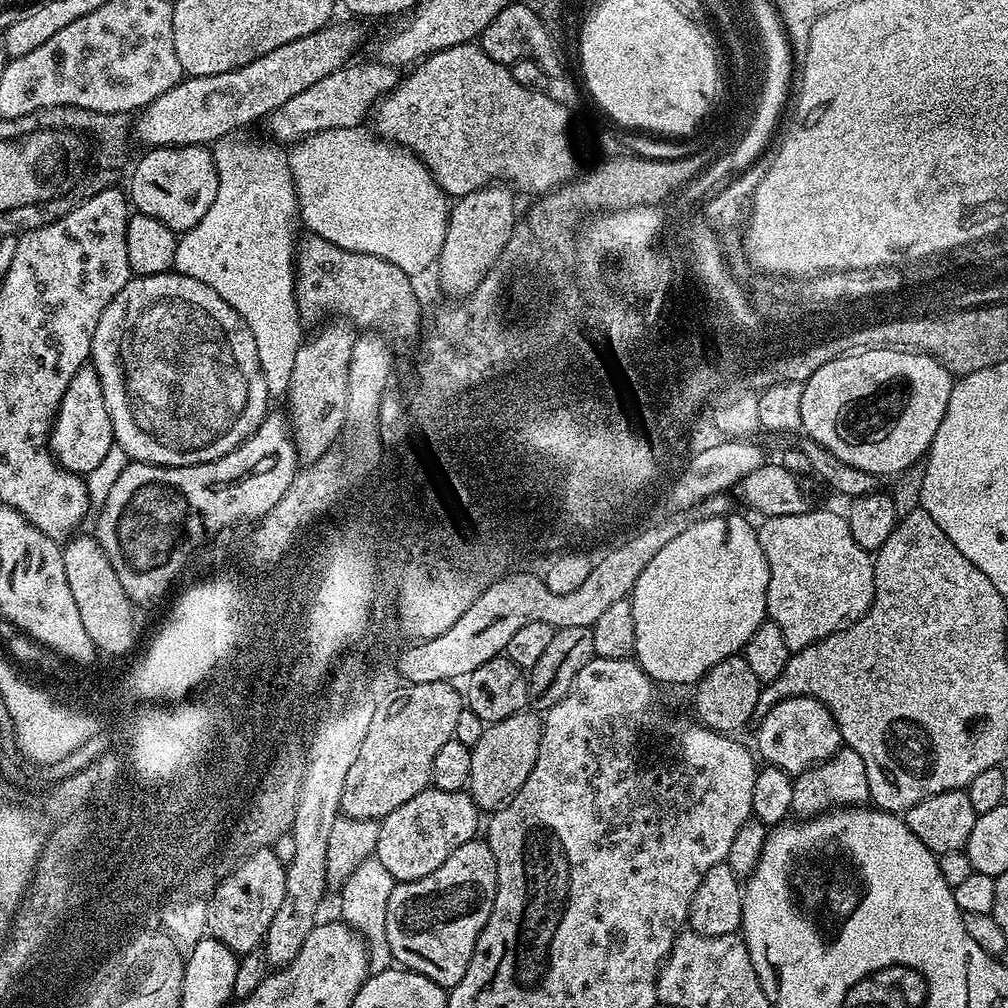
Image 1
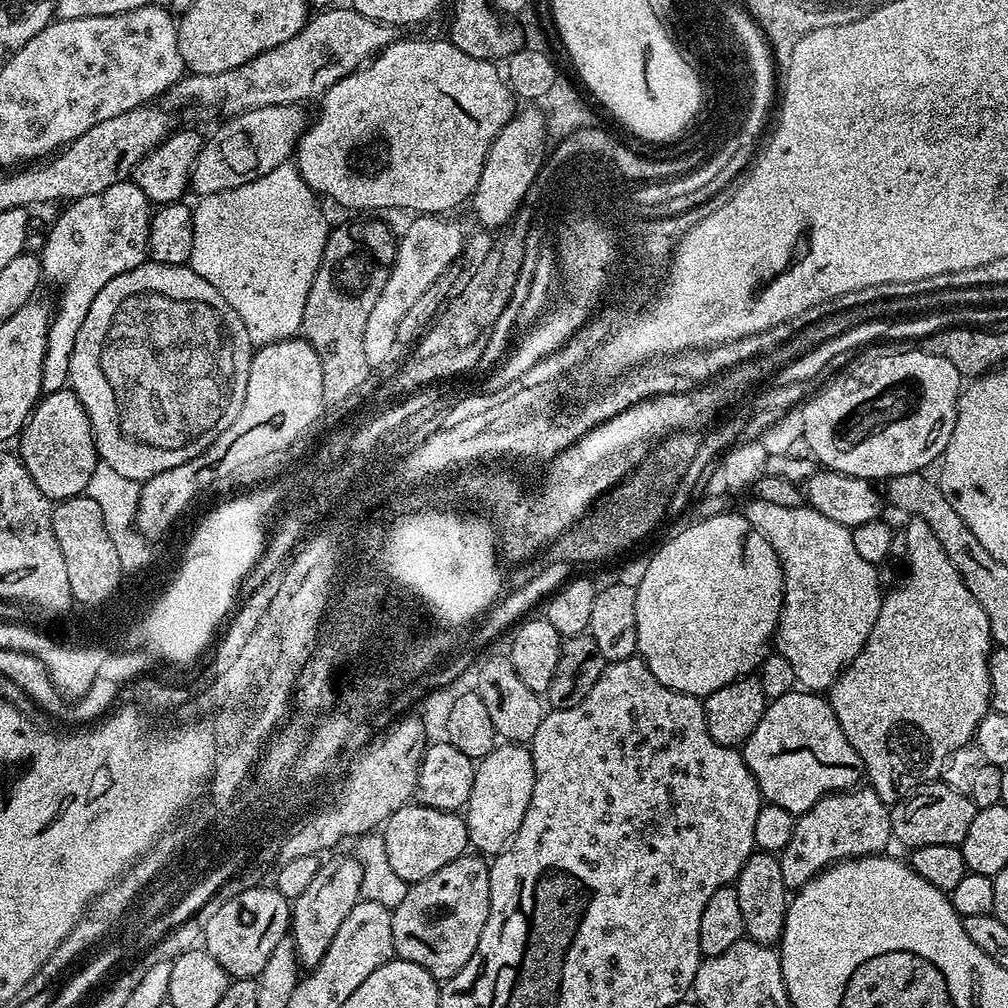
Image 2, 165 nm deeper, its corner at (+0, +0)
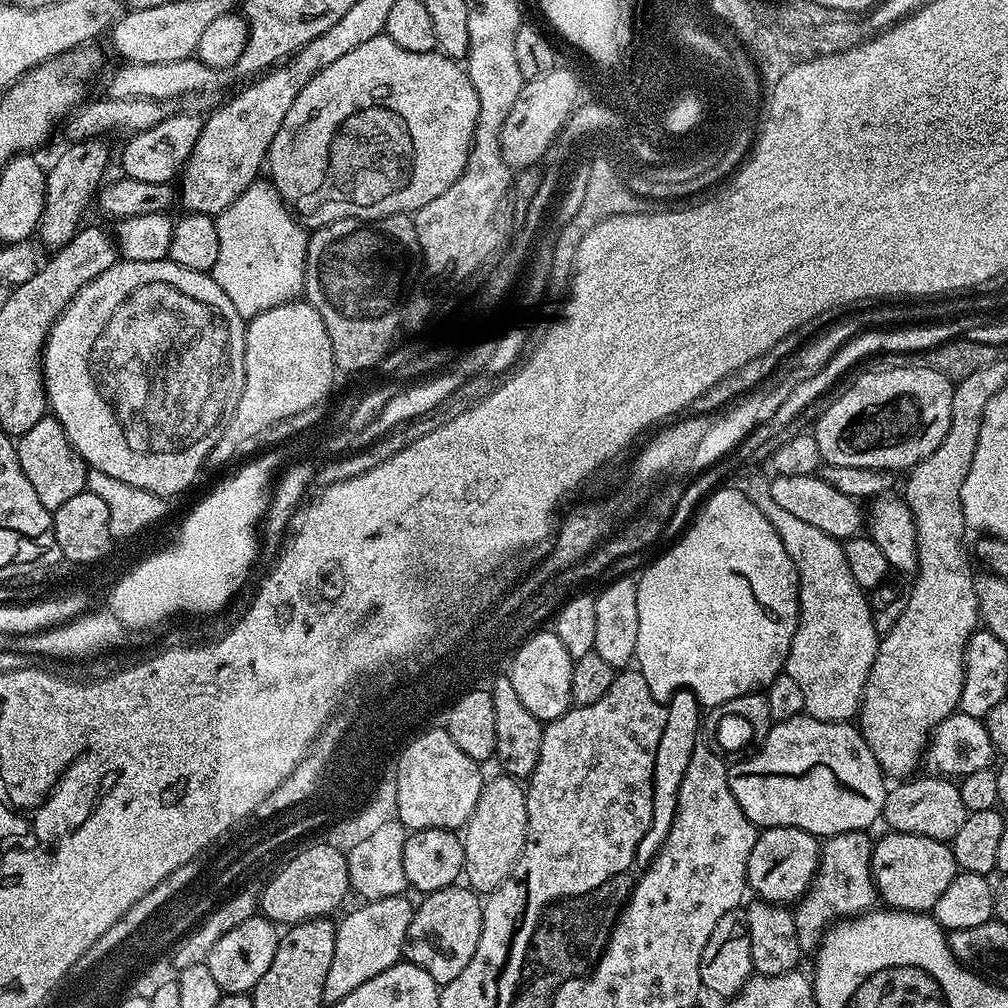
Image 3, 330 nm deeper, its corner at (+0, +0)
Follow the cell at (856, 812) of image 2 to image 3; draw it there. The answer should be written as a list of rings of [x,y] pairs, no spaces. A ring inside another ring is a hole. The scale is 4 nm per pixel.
[[[867,831],[847,832],[837,836],[827,837],[823,841],[820,849],[820,865],[816,871],[816,876],[812,879],[812,884],[807,892],[795,901],[794,904],[794,926],[797,927],[797,940],[801,953],[812,954],[820,946],[825,932],[833,924],[849,919],[853,916],[863,916],[865,912],[873,907],[872,903],[877,903],[876,883],[872,880],[872,845],[873,837],[868,837]]]

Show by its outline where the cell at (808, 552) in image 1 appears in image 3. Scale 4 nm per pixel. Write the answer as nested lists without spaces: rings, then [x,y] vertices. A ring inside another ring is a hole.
[[[767,483],[754,485],[750,495],[782,538],[800,583],[800,617],[784,672],[798,682],[807,715],[839,724],[851,721],[860,711],[866,678],[876,657],[878,633],[873,605],[868,605],[865,589],[854,582],[841,541],[782,510],[768,493]]]

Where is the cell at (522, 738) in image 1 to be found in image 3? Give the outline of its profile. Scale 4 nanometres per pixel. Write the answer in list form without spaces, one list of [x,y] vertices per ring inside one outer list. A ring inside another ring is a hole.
[[[496,774],[489,779],[484,789],[478,794],[478,806],[474,806],[474,814],[470,814],[467,824],[462,829],[464,841],[464,870],[463,879],[467,887],[477,894],[495,892],[502,882],[514,870],[518,858],[522,854],[522,846],[526,846],[526,826],[528,825],[528,798],[526,788],[515,776]]]

